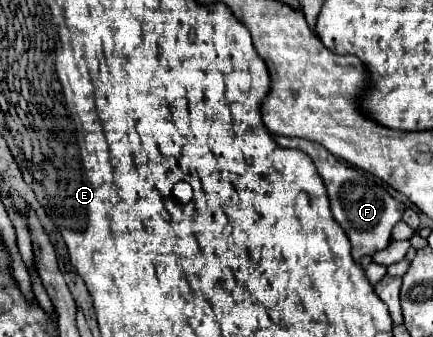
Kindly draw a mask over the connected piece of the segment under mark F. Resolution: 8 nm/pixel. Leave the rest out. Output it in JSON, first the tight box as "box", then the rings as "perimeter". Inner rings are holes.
{"box":[273,135,405,261],"perimeter":[[[273,135],[273,139],[281,147],[301,149],[303,153],[307,153],[313,159],[313,163],[327,187],[333,217],[343,227],[345,235],[351,241],[351,251],[353,251],[355,261],[359,261],[363,255],[375,255],[377,251],[385,249],[391,243],[391,229],[395,227],[397,221],[401,221],[405,205],[401,201],[397,201],[395,197],[391,197],[389,191],[375,177],[363,173],[357,167],[351,167],[349,163],[345,163],[341,159],[335,159],[319,143],[313,143],[307,139],[297,139],[297,137],[281,137],[281,135]]]}

